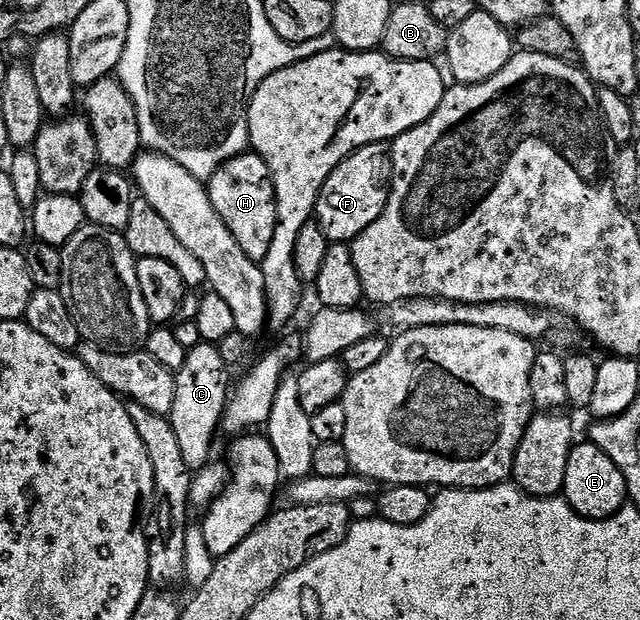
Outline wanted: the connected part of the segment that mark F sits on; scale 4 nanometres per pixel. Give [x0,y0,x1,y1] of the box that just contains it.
[314,142,390,243]

